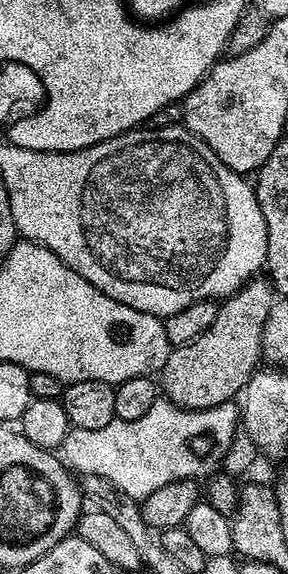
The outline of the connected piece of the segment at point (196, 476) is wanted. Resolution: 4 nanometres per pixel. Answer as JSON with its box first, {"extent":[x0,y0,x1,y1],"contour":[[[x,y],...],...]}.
{"extent":[58,398,238,502],"contour":[[[158,398],[154,406],[150,406],[150,411],[134,422],[115,419],[104,429],[98,430],[69,427],[58,452],[69,469],[77,473],[80,471],[84,476],[106,478],[117,493],[140,502],[145,496],[154,494],[154,490],[169,484],[171,480],[199,481],[213,475],[223,465],[224,456],[237,435],[238,408],[235,403],[229,402],[222,406],[191,412],[172,404],[167,398]]]}

